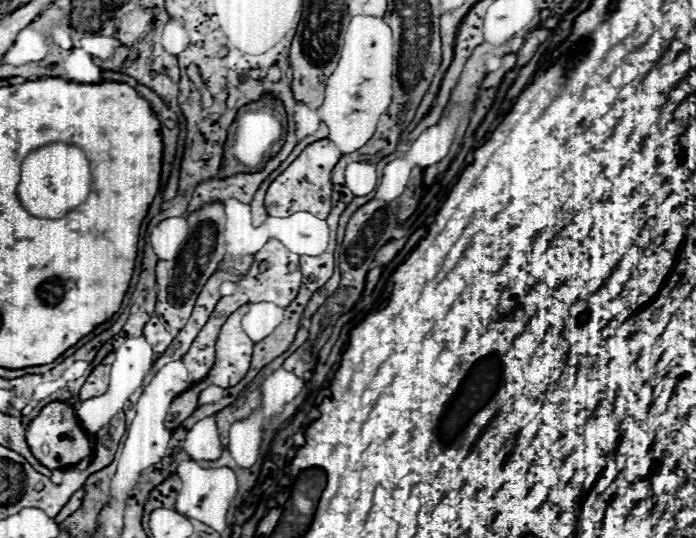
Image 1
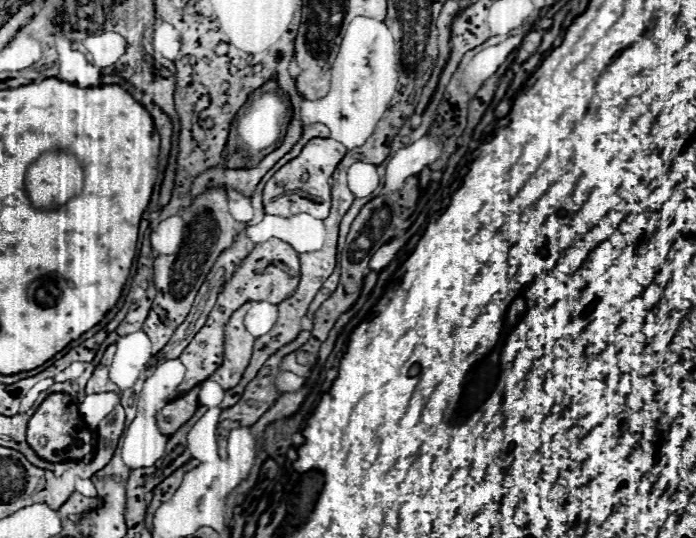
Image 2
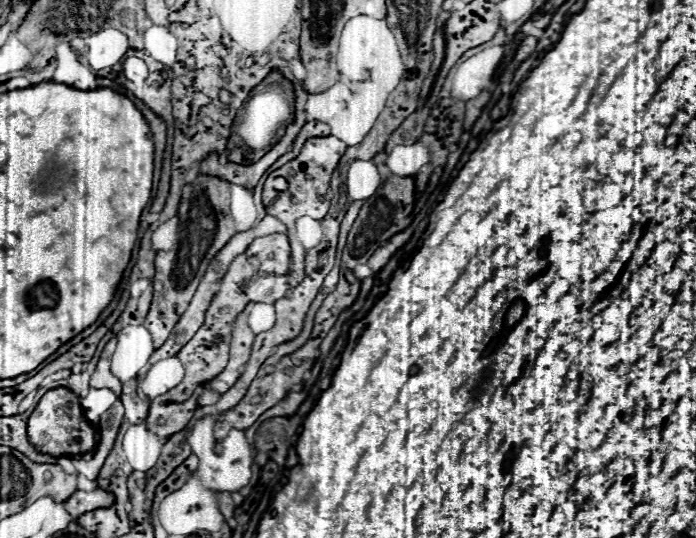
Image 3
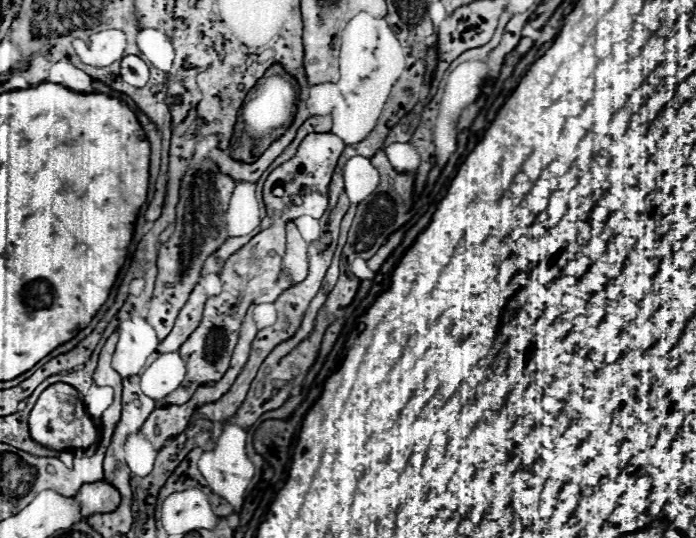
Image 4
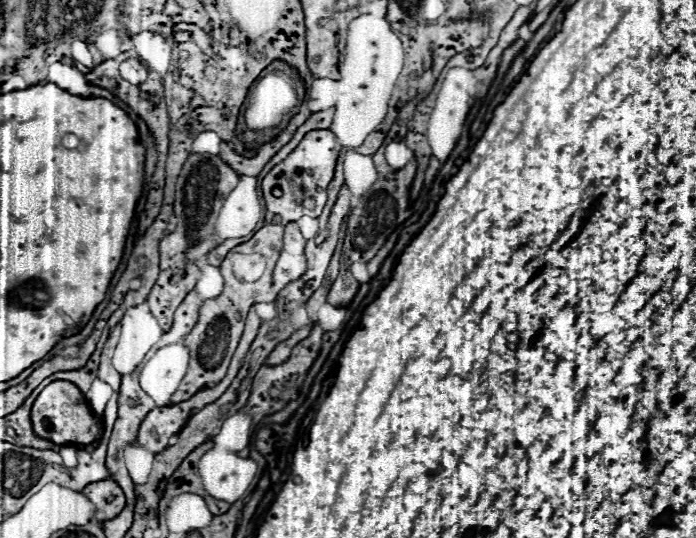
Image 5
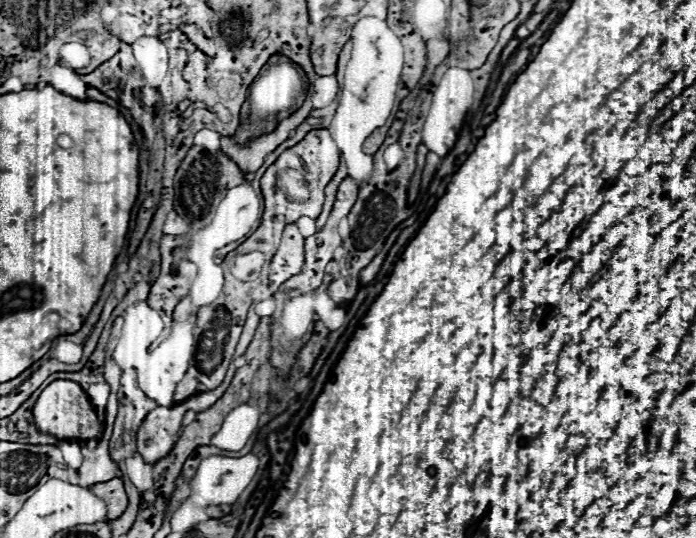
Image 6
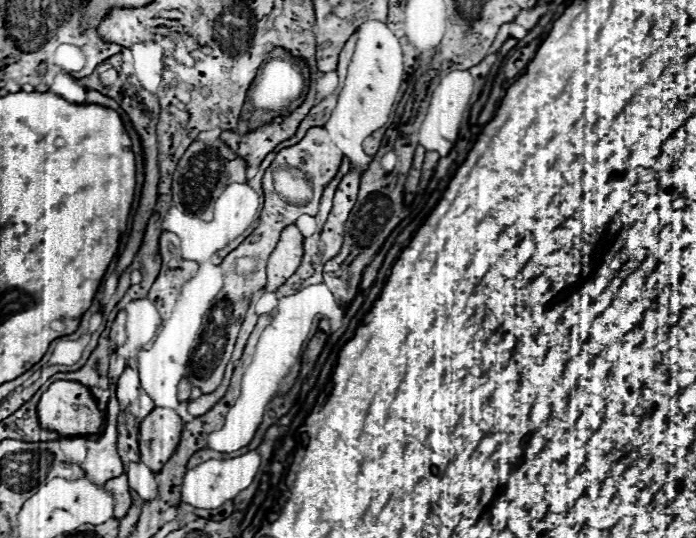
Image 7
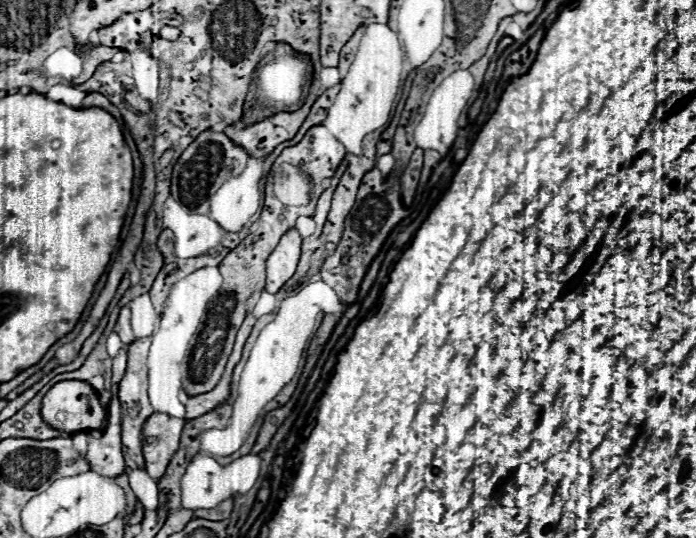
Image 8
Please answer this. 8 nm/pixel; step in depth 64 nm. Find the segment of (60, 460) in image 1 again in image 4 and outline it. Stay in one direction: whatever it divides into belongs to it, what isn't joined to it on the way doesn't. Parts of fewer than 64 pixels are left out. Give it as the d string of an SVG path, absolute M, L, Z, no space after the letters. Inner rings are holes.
M58 382L48 386L40 398L36 400L32 412L30 412L30 436L38 440L40 444L50 446L52 450L80 450L88 448L98 440L98 428L92 422L90 414L86 412L86 406L82 402L82 396L76 388L70 384Z

